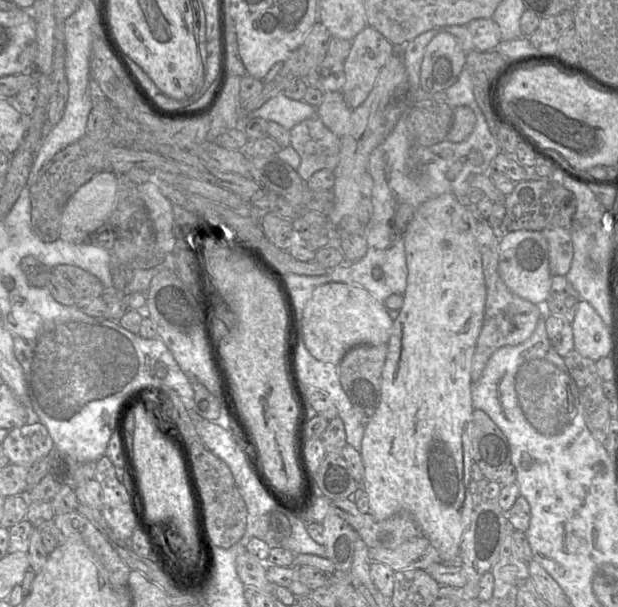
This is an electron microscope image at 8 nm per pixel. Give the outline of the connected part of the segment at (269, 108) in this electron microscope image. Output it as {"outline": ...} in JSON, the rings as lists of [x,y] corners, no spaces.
{"outline":[[[280,93],[251,113],[249,118],[261,117],[290,130],[300,122],[313,117],[315,112],[316,108],[303,100],[294,100]]]}

